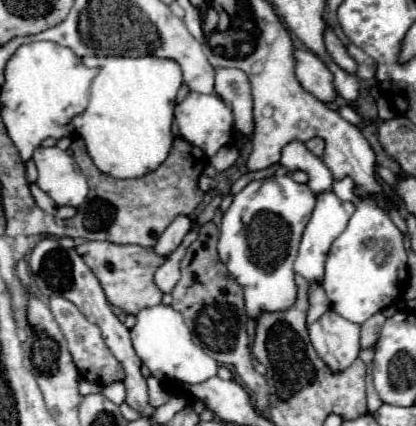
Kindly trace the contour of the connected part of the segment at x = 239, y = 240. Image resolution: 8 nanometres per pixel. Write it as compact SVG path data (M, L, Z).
M284 175L252 181L234 195L230 209L224 213L218 255L244 289L246 313L252 319L258 319L266 311L286 311L286 307L294 305L298 291L294 283L294 259L314 203L316 197L308 185L300 185Z

